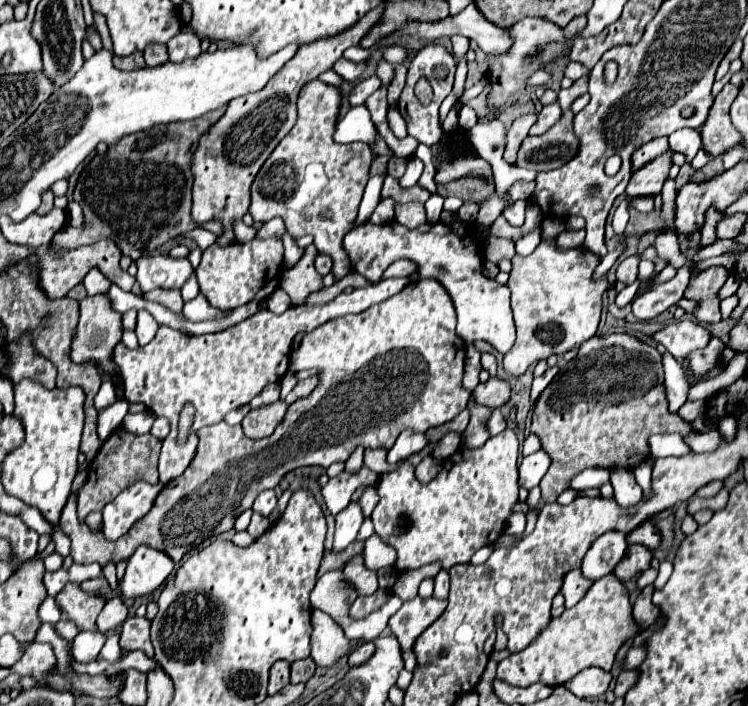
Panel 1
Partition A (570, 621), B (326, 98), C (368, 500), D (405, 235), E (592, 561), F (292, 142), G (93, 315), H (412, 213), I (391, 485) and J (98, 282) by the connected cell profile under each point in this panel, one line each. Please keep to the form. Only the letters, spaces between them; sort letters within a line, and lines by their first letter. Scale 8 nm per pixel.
A
B F
C
D
E
G
H
I
J

